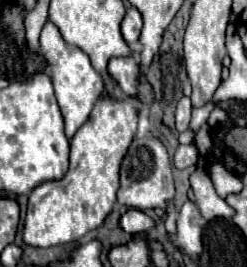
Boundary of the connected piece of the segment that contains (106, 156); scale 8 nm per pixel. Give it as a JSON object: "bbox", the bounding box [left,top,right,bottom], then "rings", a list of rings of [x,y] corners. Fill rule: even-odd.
{"bbox":[23,97,137,247],"rings":[[[103,97],[95,103],[87,123],[71,139],[71,163],[67,175],[59,181],[41,183],[29,193],[23,223],[23,241],[27,245],[53,247],[75,243],[105,221],[119,189],[119,165],[137,129],[137,103],[135,97]]]}

